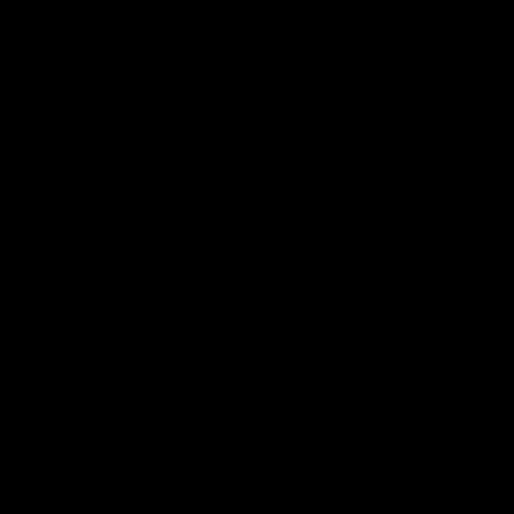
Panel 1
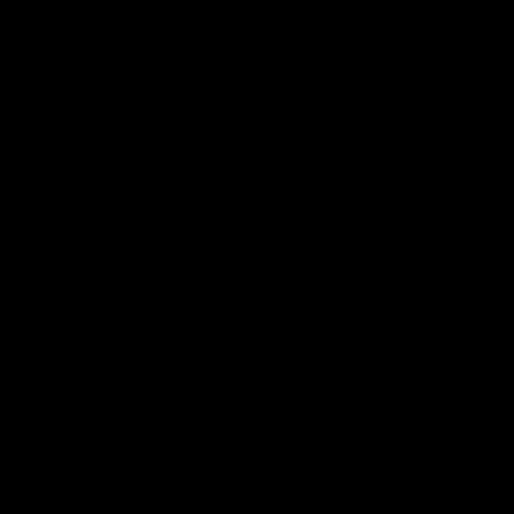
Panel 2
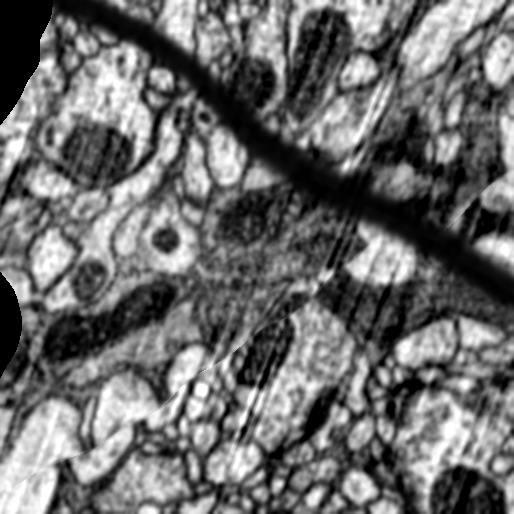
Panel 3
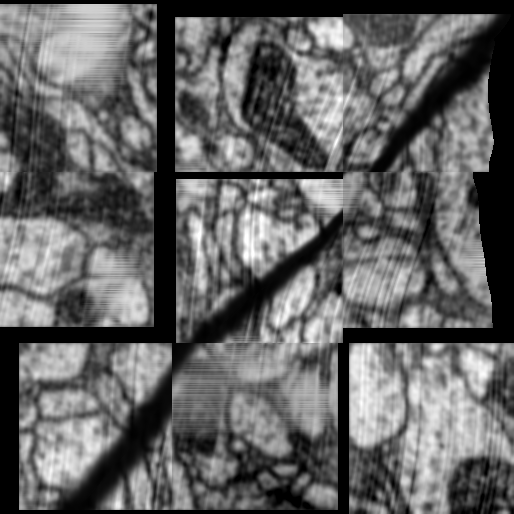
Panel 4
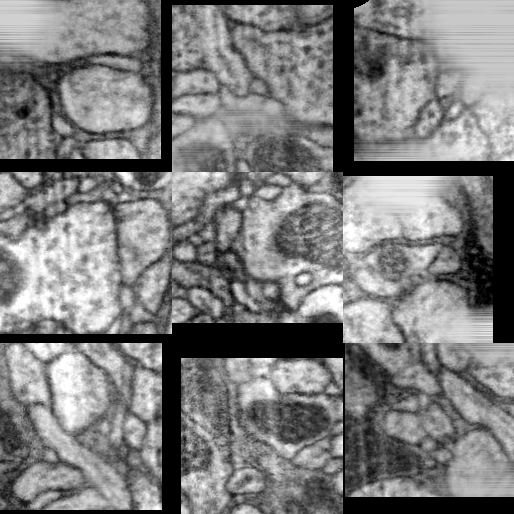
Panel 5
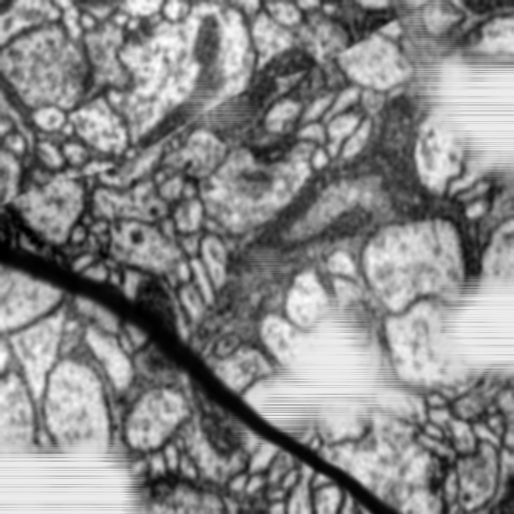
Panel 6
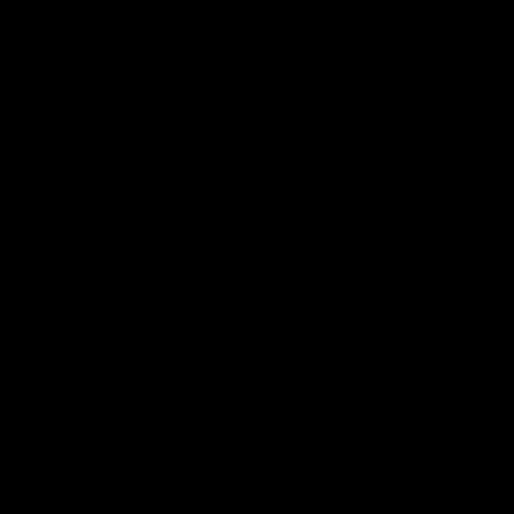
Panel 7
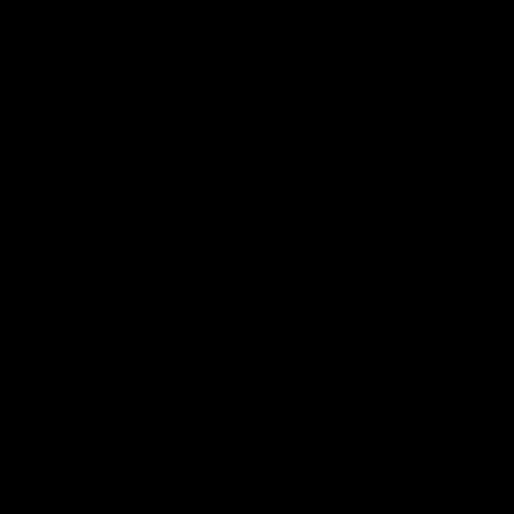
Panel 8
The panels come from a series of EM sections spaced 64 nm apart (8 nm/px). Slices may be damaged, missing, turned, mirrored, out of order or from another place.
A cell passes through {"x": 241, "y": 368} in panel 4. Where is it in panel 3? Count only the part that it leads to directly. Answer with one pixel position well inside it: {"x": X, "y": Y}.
{"x": 198, "y": 185}

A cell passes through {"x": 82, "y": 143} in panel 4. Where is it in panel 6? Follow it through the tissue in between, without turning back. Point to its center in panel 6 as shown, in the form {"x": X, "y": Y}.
{"x": 352, "y": 147}

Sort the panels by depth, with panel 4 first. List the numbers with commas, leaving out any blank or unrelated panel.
4, 6, 5, 3

